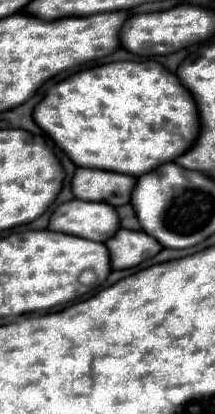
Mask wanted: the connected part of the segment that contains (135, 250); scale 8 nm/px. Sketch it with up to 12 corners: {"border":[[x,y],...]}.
{"border":[[120,228],[108,238],[112,270],[134,268],[162,246],[144,232]]}

